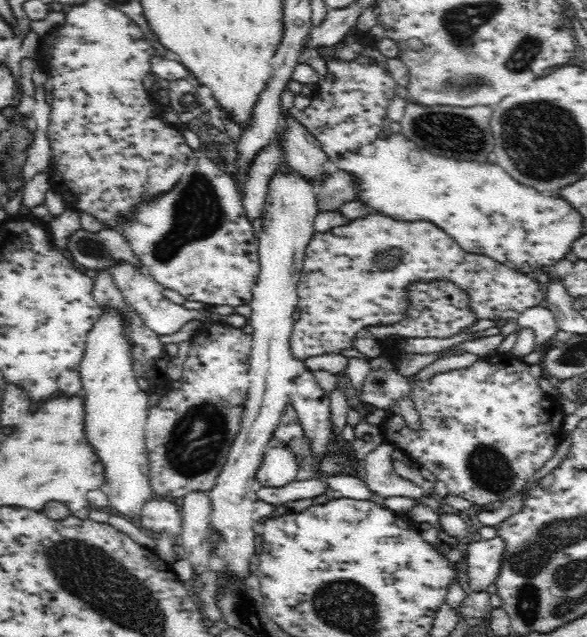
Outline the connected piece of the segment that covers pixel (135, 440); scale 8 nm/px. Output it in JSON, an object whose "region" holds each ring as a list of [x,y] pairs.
{"region":[[[104,311],[98,322],[86,333],[85,349],[74,369],[81,384],[81,392],[78,395],[83,408],[83,437],[91,446],[97,461],[102,464],[104,484],[100,488],[108,496],[110,506],[120,511],[124,517],[139,516],[143,502],[157,496],[149,487],[147,470],[150,464],[147,463],[143,443],[146,413],[150,406],[146,402],[146,393],[138,388],[138,378],[134,376],[129,357],[129,342],[125,338],[123,320],[118,313]]]}

